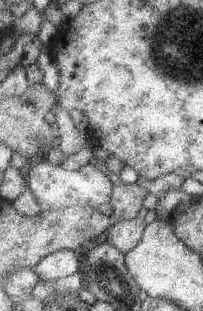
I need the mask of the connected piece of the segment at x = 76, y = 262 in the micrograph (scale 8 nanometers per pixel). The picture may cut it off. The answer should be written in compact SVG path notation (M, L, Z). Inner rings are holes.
M63 250L52 253L39 261L33 271L44 284L81 271L81 251Z

